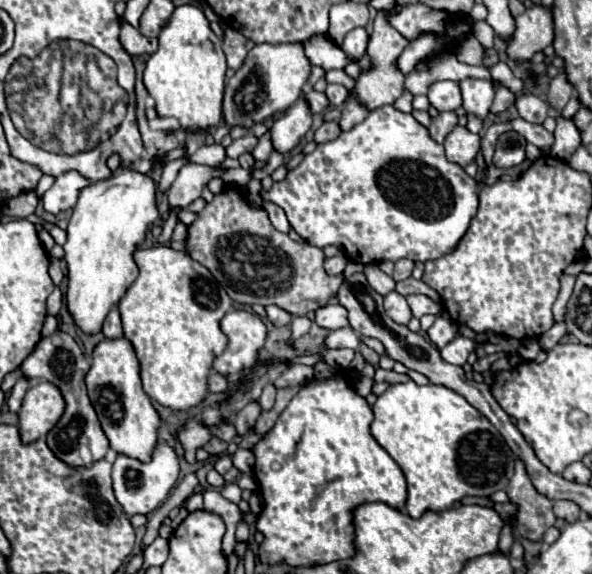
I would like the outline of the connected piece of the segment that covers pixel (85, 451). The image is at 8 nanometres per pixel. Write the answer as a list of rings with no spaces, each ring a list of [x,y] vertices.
[[[55,331],[53,335],[41,339],[41,343],[35,347],[35,351],[21,363],[21,373],[29,379],[45,379],[53,383],[57,389],[61,389],[61,395],[65,399],[65,413],[59,419],[59,423],[49,431],[47,443],[51,451],[69,465],[83,465],[89,467],[89,463],[103,459],[109,451],[109,441],[105,439],[105,433],[101,431],[97,413],[87,397],[85,387],[85,375],[89,371],[91,363],[85,359],[79,345],[63,331]]]

